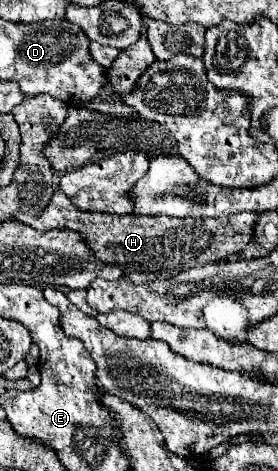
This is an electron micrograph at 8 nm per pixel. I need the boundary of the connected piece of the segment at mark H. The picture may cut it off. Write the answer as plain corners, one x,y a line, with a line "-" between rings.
56,191
50,199
44,213
38,217
32,215
16,215
18,221
24,221
26,225
32,225
36,231
50,231
50,229
70,229
82,235
82,239
88,243
92,253
100,259
100,263
120,263
124,267
124,277
130,279
130,283
142,285
152,281
164,281
170,277
176,277
180,271
190,269
192,265
204,265
214,263
218,259
226,259
232,253
242,251
252,241
252,227
256,227
256,219
260,219
262,213
238,213
228,217
216,217
216,219
194,219
194,217
168,217
168,215
154,215
154,217
136,217
136,215
96,215
80,211
62,191

